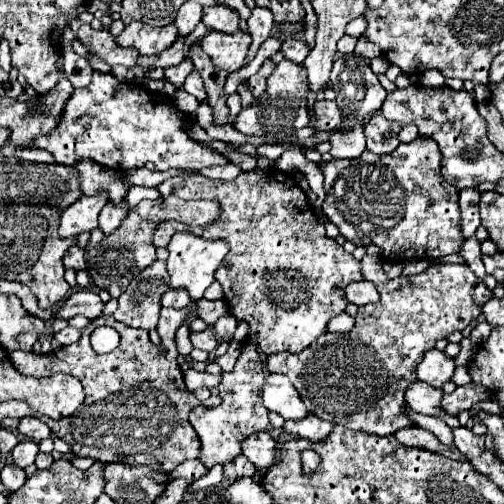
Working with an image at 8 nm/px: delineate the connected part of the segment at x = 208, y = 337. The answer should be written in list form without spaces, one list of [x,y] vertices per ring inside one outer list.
[[[205,329],[201,333],[191,333],[191,343],[193,343],[193,347],[211,353],[217,347],[219,341],[217,341],[217,337],[215,337],[215,333],[211,329]]]

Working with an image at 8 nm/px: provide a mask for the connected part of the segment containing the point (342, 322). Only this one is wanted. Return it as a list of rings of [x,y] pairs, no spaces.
[[[341,313],[337,317],[333,317],[333,321],[329,321],[327,331],[349,331],[353,327],[353,317],[349,317],[347,313]]]

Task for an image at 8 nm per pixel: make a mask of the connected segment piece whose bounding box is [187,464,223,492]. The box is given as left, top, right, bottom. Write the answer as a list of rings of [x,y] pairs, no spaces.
[[[220,464],[215,465],[201,479],[198,479],[194,483],[188,486],[188,492],[195,492],[199,490],[204,490],[210,486],[216,486],[221,483],[223,479],[223,466]]]

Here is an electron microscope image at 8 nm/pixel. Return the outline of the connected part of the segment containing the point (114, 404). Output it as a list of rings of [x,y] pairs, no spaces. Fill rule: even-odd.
[[[201,299],[187,305],[185,309],[161,309],[157,333],[161,337],[167,355],[161,357],[155,345],[149,339],[149,331],[133,329],[121,325],[113,317],[97,317],[91,321],[77,343],[61,347],[47,355],[35,355],[25,351],[13,351],[11,363],[23,375],[53,375],[53,373],[71,373],[77,377],[85,389],[85,403],[77,409],[75,415],[69,415],[59,421],[43,417],[49,429],[63,439],[77,457],[91,457],[101,463],[125,461],[127,465],[147,465],[153,471],[171,473],[179,463],[199,457],[199,437],[189,425],[189,411],[199,403],[193,393],[185,389],[183,371],[177,365],[177,347],[175,331],[197,313],[199,319],[205,319],[207,325],[213,325],[221,315],[227,313],[227,305],[219,301]],[[109,325],[117,329],[121,341],[119,345],[105,355],[93,351],[89,335],[93,329]]]

